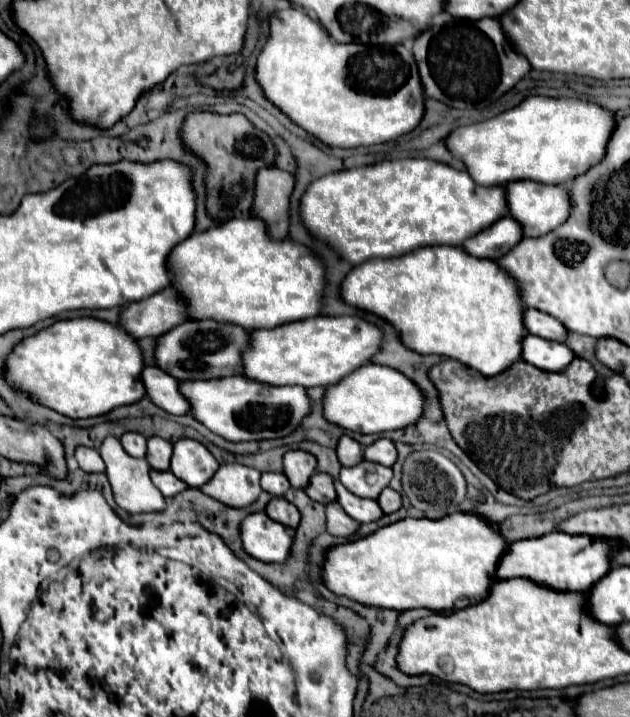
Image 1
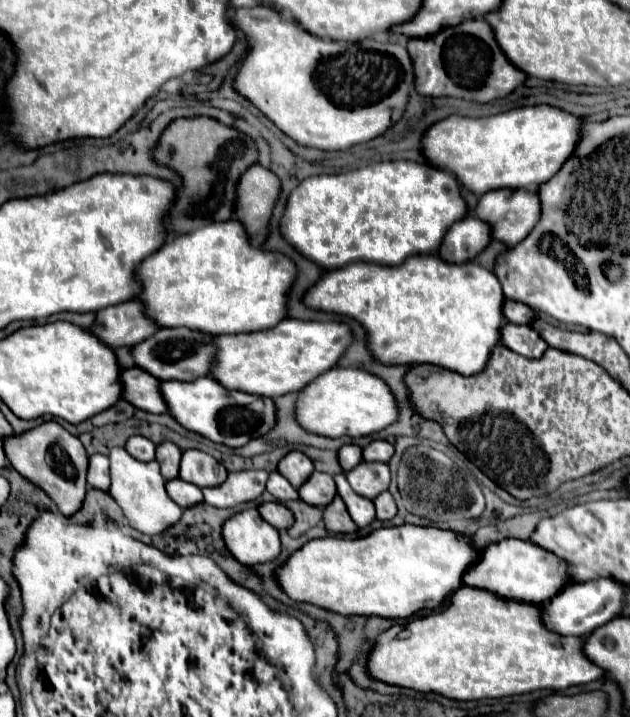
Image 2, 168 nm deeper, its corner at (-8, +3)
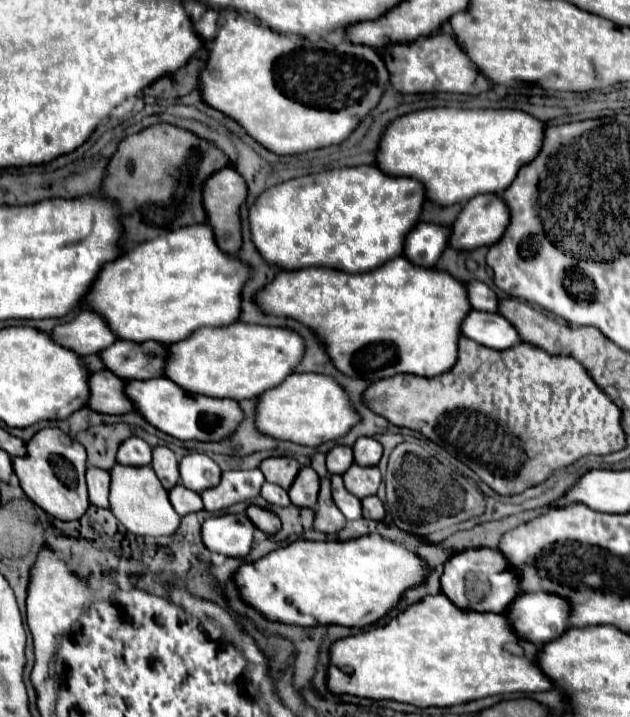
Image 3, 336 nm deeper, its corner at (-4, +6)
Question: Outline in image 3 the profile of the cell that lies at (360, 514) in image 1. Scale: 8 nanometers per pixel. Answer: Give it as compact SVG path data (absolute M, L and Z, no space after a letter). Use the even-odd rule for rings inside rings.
M337 474L331 476L331 490L333 490L335 504L339 506L339 510L343 512L343 516L347 520L359 520L363 516L361 500L347 492L347 488L343 486L343 478L341 476L337 476Z

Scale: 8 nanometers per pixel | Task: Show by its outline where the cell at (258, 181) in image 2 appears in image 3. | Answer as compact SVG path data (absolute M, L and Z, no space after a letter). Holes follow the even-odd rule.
M223 168L217 174L213 174L203 188L203 202L207 210L207 222L213 226L217 244L227 254L237 254L241 248L241 216L239 210L247 200L247 182L235 168Z

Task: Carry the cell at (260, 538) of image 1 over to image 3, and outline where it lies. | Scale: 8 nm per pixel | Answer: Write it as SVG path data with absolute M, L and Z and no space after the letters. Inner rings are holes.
M233 514L211 516L201 528L205 546L231 558L243 558L253 550L255 530L251 520L239 520Z

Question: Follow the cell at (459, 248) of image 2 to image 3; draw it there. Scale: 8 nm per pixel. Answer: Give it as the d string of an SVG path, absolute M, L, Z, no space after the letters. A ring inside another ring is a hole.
M419 222L405 238L403 256L417 266L433 268L445 252L445 248L449 248L449 234L449 226Z

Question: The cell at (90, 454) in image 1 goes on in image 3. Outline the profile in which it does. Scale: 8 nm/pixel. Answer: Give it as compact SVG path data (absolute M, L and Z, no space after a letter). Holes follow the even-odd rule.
M87 468L87 486L89 486L89 500L91 504L99 508L109 508L107 496L109 496L109 472L101 468Z

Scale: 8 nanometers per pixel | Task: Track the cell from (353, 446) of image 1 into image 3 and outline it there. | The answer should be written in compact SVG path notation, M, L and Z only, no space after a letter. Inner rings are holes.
M335 446L329 454L327 454L327 468L329 474L345 474L345 470L349 470L349 466L353 464L353 450L349 446Z

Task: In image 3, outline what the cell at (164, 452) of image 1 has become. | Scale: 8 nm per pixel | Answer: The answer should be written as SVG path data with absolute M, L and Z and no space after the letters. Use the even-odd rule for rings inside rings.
M157 446L153 448L153 462L151 468L157 472L157 478L161 480L165 490L171 490L179 482L179 468L177 468L177 458L173 450L167 446Z

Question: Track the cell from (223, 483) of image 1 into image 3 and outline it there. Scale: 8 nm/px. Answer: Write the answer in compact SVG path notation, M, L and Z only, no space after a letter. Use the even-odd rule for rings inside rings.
M259 468L223 472L221 482L215 488L201 492L205 510L217 512L217 510L225 510L237 502L249 500L259 494L263 482L265 482L265 478Z

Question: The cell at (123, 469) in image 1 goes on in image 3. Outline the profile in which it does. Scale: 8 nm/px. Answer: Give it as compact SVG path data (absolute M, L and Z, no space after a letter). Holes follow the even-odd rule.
M115 462L111 472L111 494L109 508L115 518L133 534L139 536L169 536L177 530L181 516L173 510L167 490L161 486L155 470L151 466L121 466Z

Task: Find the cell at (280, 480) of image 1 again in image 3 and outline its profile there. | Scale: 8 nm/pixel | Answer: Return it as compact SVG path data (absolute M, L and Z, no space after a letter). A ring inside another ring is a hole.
M265 482L263 488L261 488L261 496L263 496L269 504L277 504L277 506L289 506L289 504L291 504L287 490L283 490L283 488L277 486L277 484Z

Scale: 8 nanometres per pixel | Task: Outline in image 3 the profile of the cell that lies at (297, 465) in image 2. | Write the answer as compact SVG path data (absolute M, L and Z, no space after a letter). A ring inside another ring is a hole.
M271 456L261 462L261 472L265 474L267 482L275 482L281 488L289 488L301 468L301 464L295 458L289 456Z

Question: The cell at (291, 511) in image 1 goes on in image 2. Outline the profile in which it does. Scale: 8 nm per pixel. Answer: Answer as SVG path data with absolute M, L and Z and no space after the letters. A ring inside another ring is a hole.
M261 503L259 509L261 517L273 525L275 529L289 529L293 525L293 515L289 513L289 509L285 509L281 503Z

